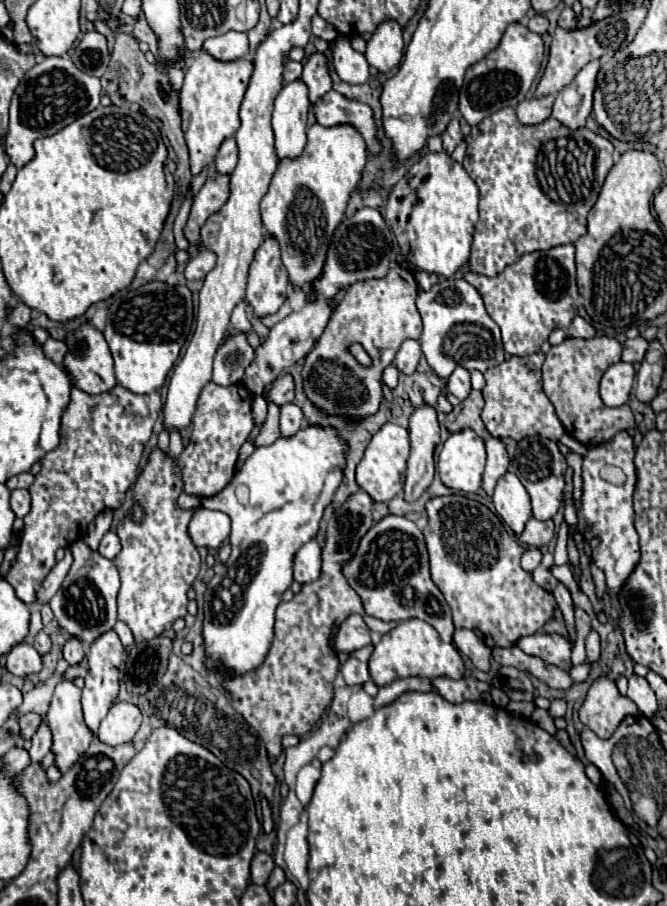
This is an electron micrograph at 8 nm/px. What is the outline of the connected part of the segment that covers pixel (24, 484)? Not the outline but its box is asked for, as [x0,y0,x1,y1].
[7,473,35,489]

